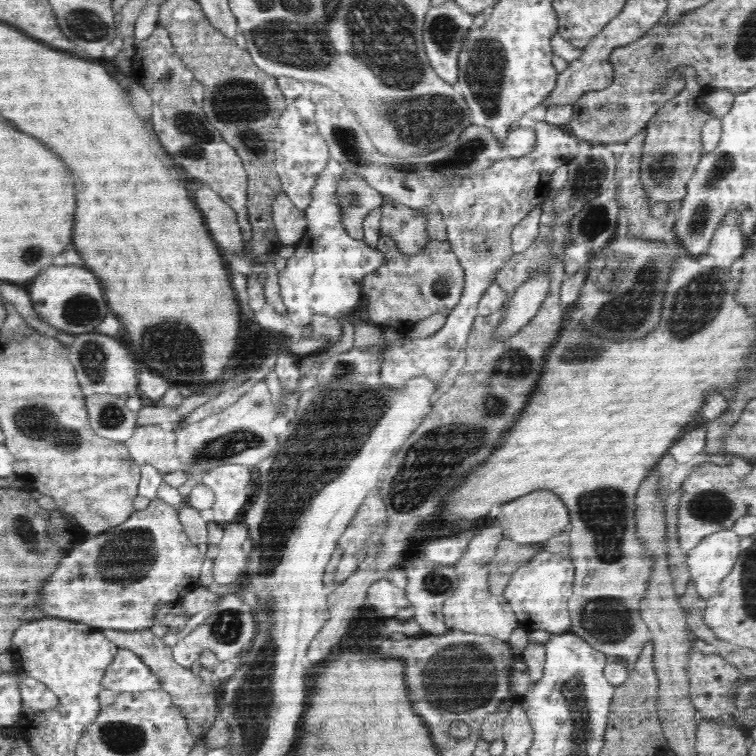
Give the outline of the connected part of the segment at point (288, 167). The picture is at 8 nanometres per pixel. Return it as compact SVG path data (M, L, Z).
M296 98L285 108L273 131L275 171L281 180L281 190L290 197L296 208L304 211L304 214L311 201L312 187L330 158L329 146L316 128L314 112L316 106L308 98Z

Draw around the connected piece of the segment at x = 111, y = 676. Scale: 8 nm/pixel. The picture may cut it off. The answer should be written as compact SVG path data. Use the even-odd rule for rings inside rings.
M118 649L106 667L101 685L115 693L138 692L160 689L159 680L135 653L128 649Z

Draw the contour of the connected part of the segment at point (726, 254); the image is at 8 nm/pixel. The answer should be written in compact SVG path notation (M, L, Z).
M735 212L724 216L720 222L707 253L714 256L716 267L729 268L734 260L746 257L748 247L744 244L744 232L738 228L739 218Z

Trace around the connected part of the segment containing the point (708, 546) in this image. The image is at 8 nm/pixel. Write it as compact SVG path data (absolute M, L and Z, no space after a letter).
M732 528L703 538L688 554L690 580L702 598L712 596L730 574L740 552L738 533Z

